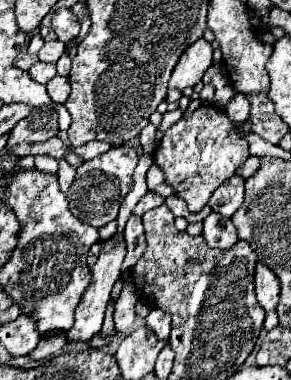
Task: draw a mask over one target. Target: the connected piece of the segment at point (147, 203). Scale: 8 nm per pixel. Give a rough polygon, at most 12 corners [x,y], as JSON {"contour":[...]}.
{"contour":[[147,193],[135,205],[133,215],[143,215],[159,205],[165,199],[157,193]]}

